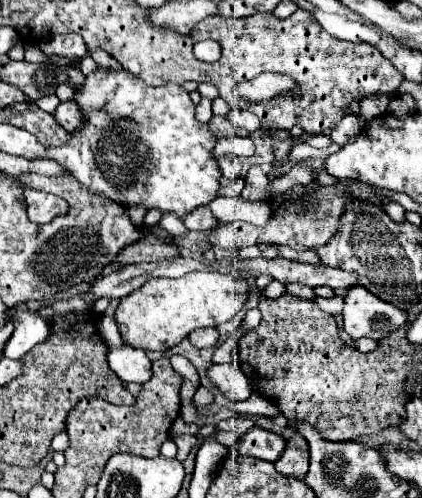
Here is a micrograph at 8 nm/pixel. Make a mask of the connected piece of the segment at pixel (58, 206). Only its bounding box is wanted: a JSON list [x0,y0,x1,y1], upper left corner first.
[25,189,69,223]

